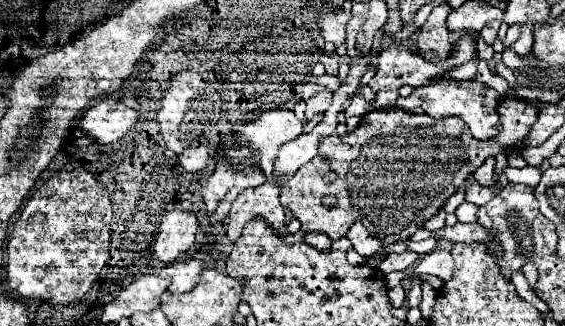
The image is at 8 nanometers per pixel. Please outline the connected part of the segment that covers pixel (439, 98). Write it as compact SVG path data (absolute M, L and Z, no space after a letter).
M446 78L432 80L426 86L418 86L418 88L412 90L410 96L398 98L398 102L396 102L398 108L404 108L408 112L414 112L416 108L422 108L428 116L432 116L436 120L446 118L446 116L458 116L468 124L470 132L478 140L488 140L497 136L502 129L498 112L496 112L498 104L500 104L500 94L494 88L490 88L486 84L480 84L476 80L458 82L458 80L446 80Z

